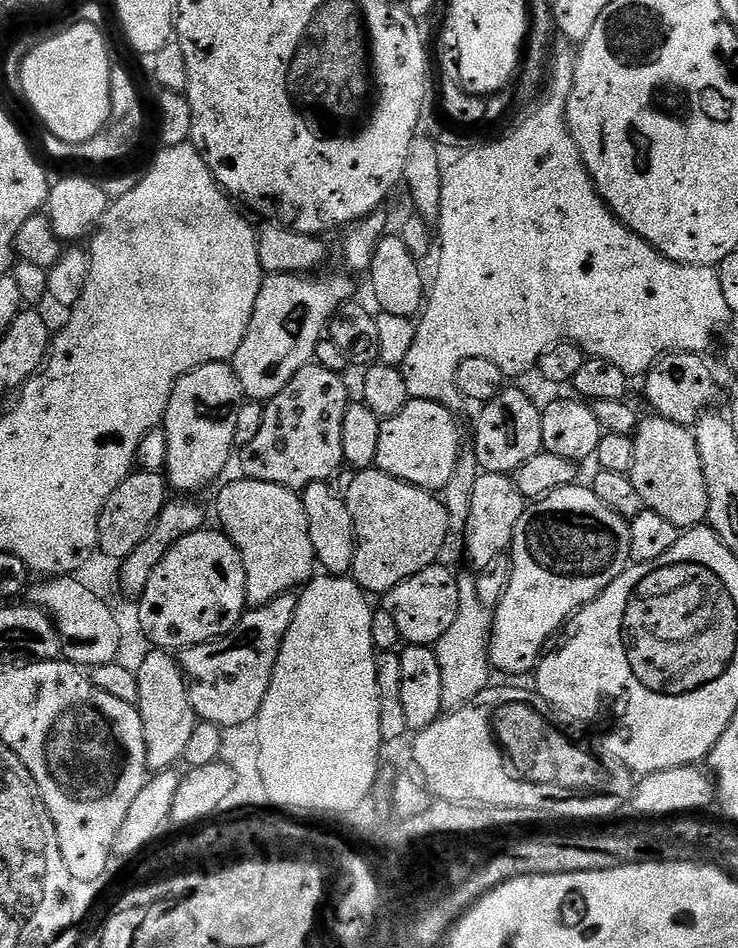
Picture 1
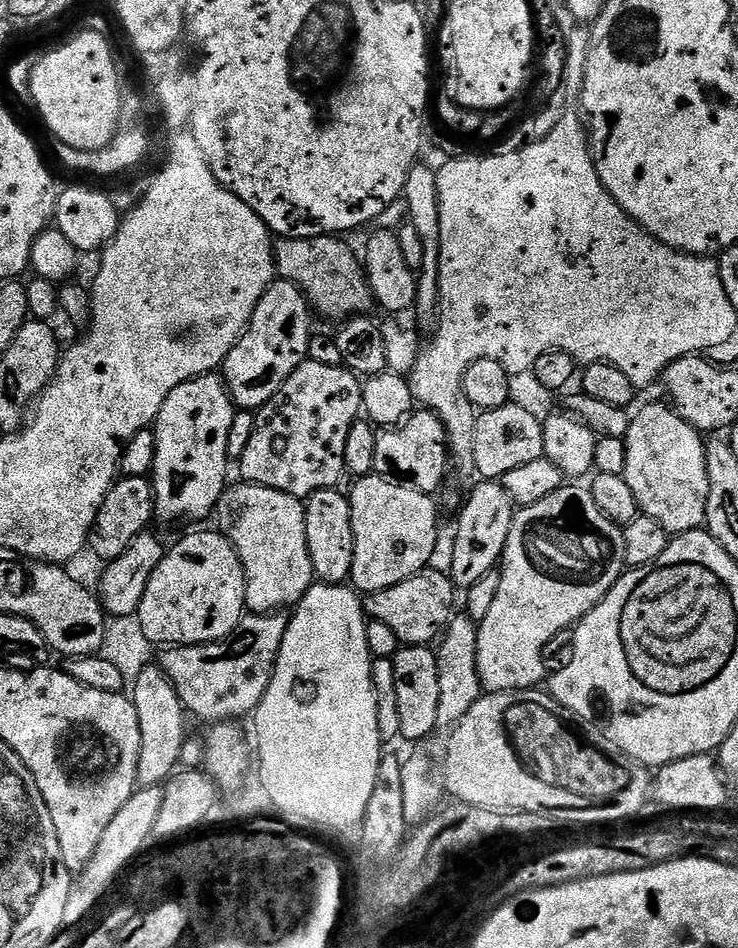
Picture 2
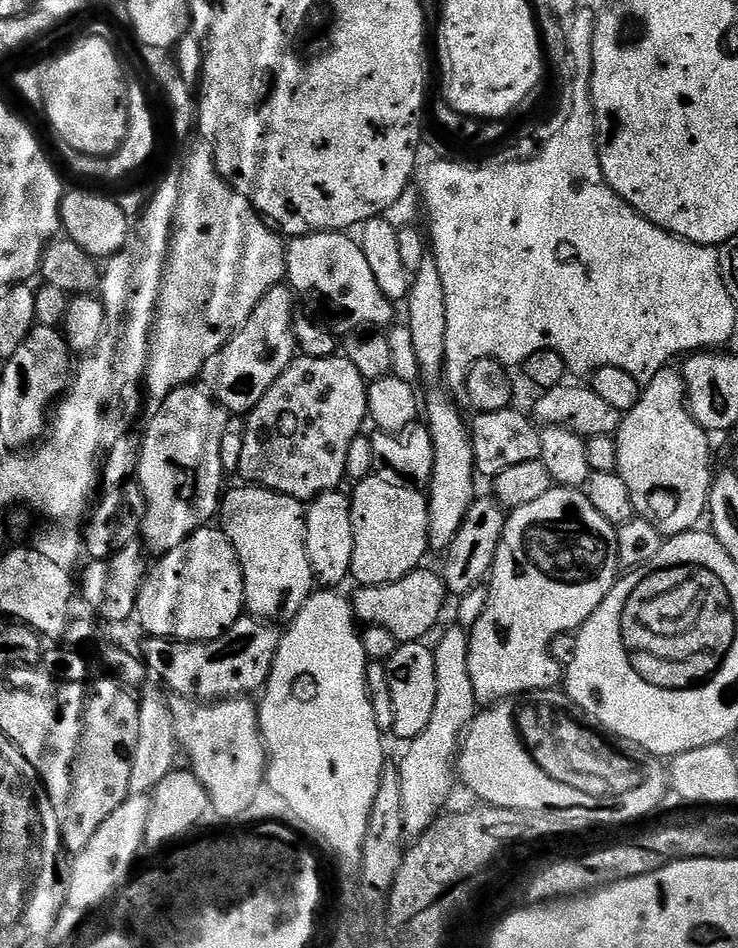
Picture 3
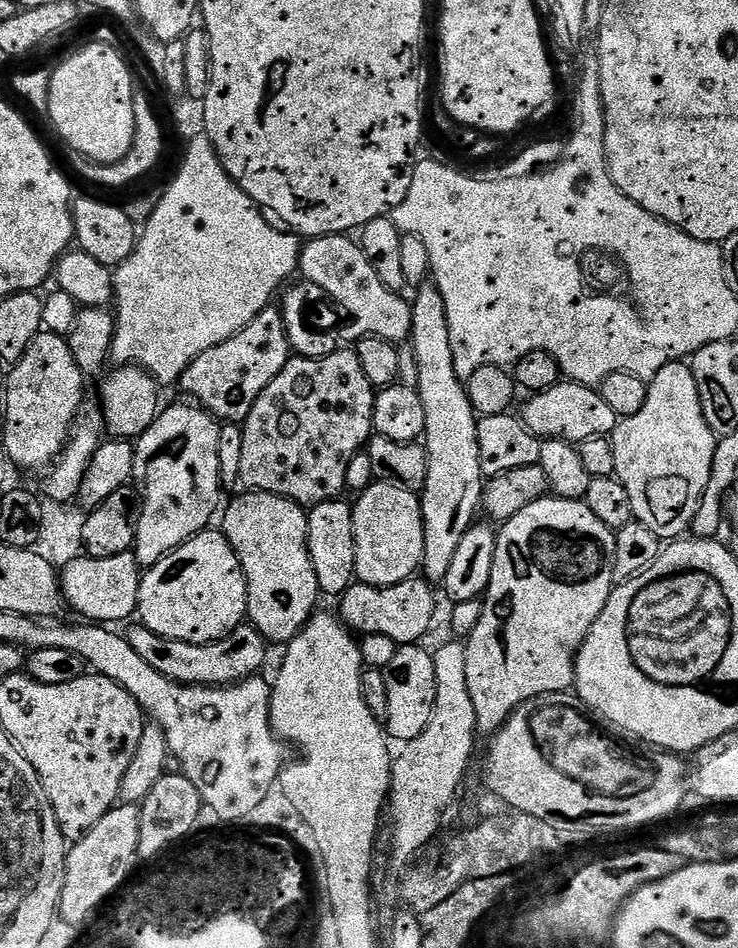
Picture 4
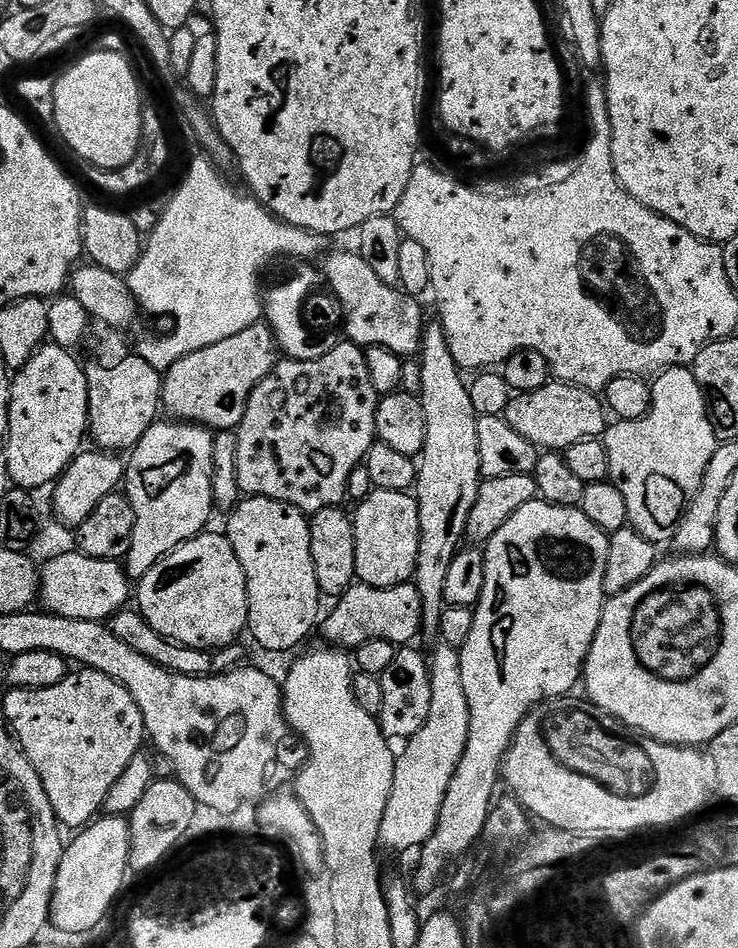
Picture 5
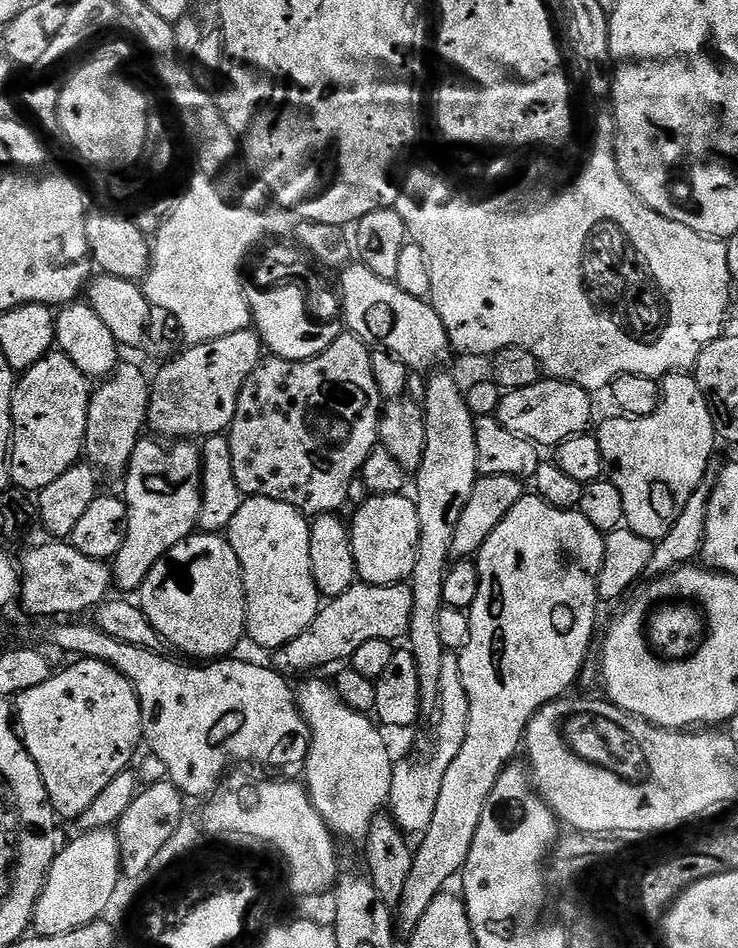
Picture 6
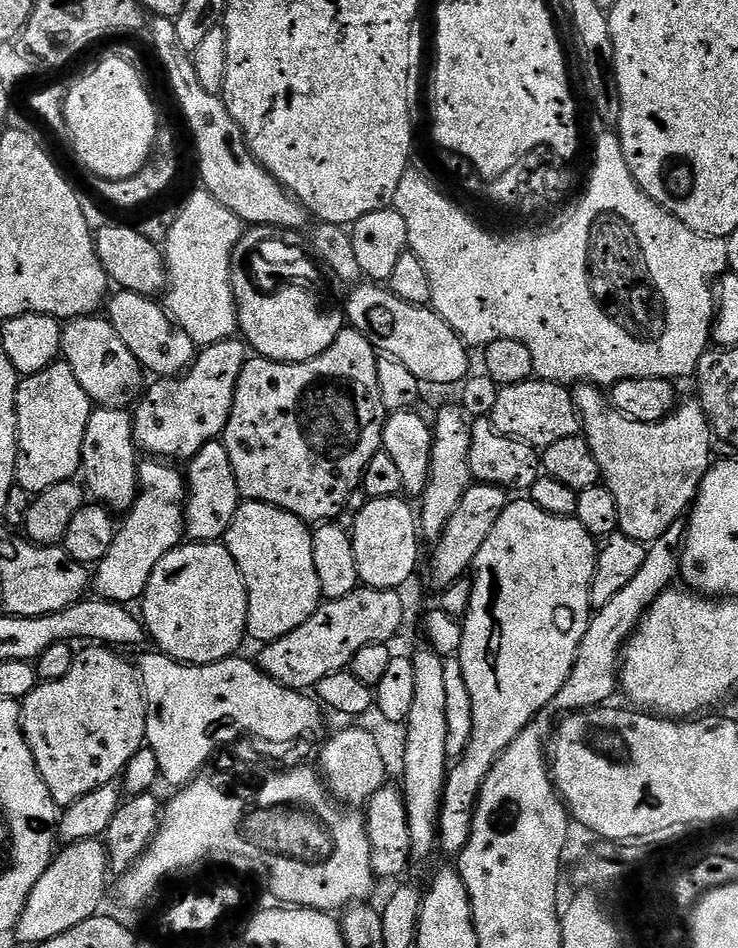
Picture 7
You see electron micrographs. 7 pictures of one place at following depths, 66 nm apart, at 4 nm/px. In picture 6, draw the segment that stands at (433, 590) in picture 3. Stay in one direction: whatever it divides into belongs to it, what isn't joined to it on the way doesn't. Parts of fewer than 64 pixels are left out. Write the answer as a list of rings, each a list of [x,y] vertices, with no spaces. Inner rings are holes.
[[[363,582],[354,583],[350,586],[350,590],[346,590],[346,594],[331,597],[321,607],[312,625],[302,634],[298,634],[298,638],[294,638],[294,642],[275,649],[276,661],[274,661],[274,667],[281,674],[289,674],[288,672],[308,672],[304,674],[312,674],[315,673],[312,672],[315,668],[320,668],[323,664],[337,663],[336,665],[339,665],[341,662],[351,661],[354,650],[359,650],[366,642],[374,642],[378,638],[393,642],[403,641],[408,635],[410,614],[413,610],[414,598],[412,597],[411,587],[407,583],[387,584],[386,586]]]

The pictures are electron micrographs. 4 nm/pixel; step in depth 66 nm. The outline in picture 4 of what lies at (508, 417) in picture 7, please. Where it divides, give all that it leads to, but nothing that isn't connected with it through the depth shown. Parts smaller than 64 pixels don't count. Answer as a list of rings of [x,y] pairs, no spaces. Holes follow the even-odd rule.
[[[561,382],[550,386],[550,390],[529,395],[527,399],[518,415],[541,441],[567,440],[569,444],[579,446],[586,438],[611,437],[618,423],[614,410],[610,410],[610,405],[600,397],[599,391],[587,384]]]

